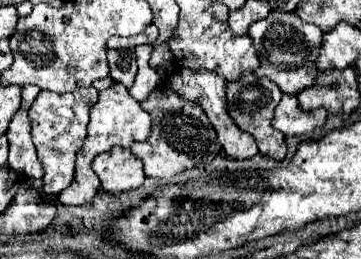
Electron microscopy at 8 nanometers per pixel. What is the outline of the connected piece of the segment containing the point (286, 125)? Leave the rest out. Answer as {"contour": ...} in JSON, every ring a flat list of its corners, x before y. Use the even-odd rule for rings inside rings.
{"contour":[[282,96,280,104,276,106,276,116,272,126,284,132,286,138,290,136,312,136,316,128,322,128,326,122,326,114,322,110,302,112,298,108,296,96]]}

